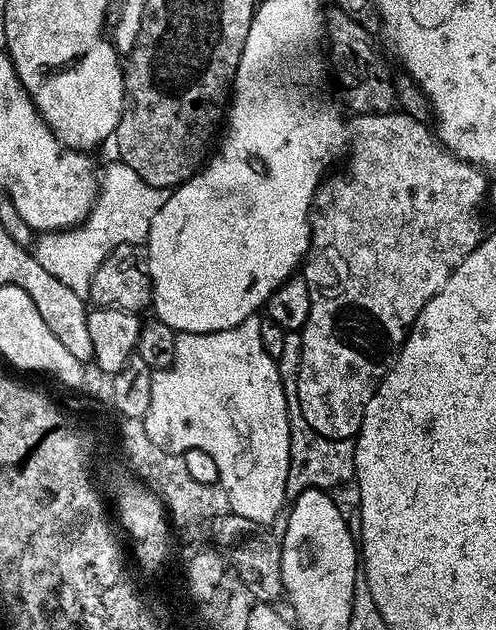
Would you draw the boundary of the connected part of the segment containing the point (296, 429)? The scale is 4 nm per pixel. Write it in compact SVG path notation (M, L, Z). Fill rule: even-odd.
M289 331L282 336L283 344L277 350L277 362L279 365L279 376L281 377L281 385L285 393L285 405L287 406L287 416L289 417L289 477L287 478L288 496L294 497L300 495L302 491L308 491L311 487L316 487L318 491L330 492L331 487L339 487L342 483L351 483L355 477L355 445L354 442L344 441L342 439L330 439L321 433L317 433L317 429L313 429L313 425L309 425L309 421L305 421L305 413L301 409L301 397L297 397L297 385L301 382L301 376L304 374L301 369L301 357L303 356L303 337L298 331Z

